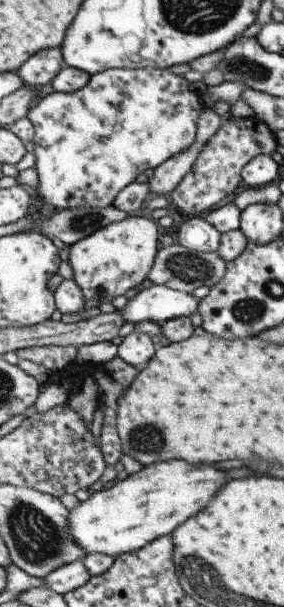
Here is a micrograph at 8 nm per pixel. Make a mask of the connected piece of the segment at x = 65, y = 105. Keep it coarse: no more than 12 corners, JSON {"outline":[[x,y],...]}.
{"outline":[[109,69],[28,114],[38,192],[109,208],[197,141],[183,75]]}

